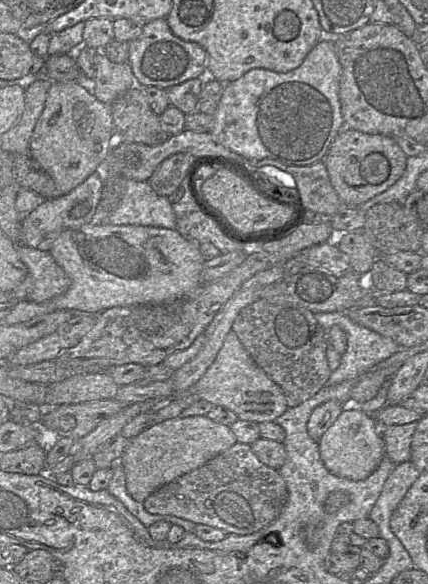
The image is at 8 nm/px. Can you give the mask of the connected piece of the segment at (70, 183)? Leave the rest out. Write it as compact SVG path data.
M82 80L53 82L30 140L29 155L52 177L61 195L64 195L94 172L101 171L116 140L110 104L99 101L88 83Z

